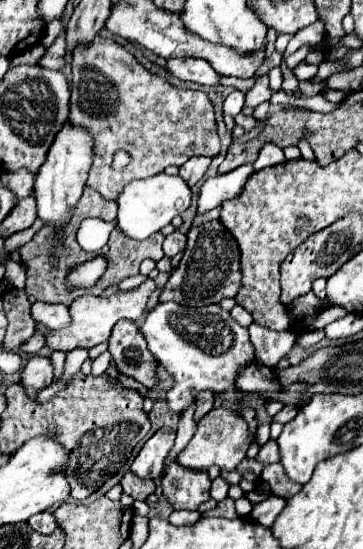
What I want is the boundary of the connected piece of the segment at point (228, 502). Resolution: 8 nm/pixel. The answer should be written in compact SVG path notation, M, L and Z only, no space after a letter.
M228 496L228 498L224 498L222 502L218 502L218 506L216 506L214 510L210 510L208 514L204 514L204 516L222 516L222 518L236 518L238 514L236 514L236 508L234 508L234 500Z

